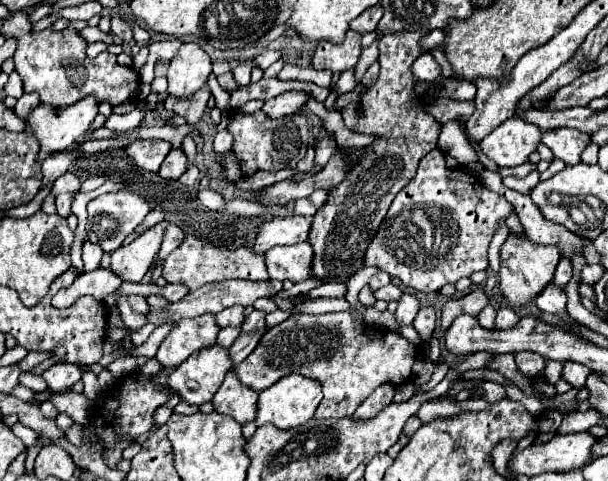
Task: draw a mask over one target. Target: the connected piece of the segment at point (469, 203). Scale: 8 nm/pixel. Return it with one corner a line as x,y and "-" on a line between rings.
435,149
421,159
415,181
411,181
411,185
405,185
397,193
383,225
379,227
365,253
365,265
379,265
379,269
397,275
409,289
421,293
437,293
447,283
457,283
461,277
471,277
471,273
487,269
487,247
501,221
505,221
511,213
515,213
515,207
511,203
485,189
479,177
469,169
449,169
445,155

